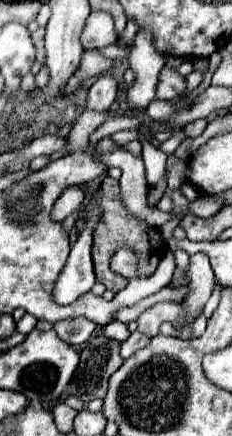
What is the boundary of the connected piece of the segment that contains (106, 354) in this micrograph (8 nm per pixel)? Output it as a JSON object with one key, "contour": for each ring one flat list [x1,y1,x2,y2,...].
{"contour":[[110,322,110,324,106,324,104,326,104,336,92,336,90,340,88,340,88,344,86,344,86,348,82,350,82,354,80,354,80,364,78,364,78,368,76,368,76,372,74,372,74,378,70,380,70,386,66,388,66,392,68,394,74,394,74,396,78,396,82,402,90,402,90,400,94,400,94,398,104,398,106,396,106,390,108,390,108,378,120,368,120,364,126,360,126,358,130,358,136,350,140,350,140,348,144,348,146,344,150,342,150,338,146,338,144,334,140,334,140,332,128,332,128,328,126,328,126,324,122,324,122,322]]}

